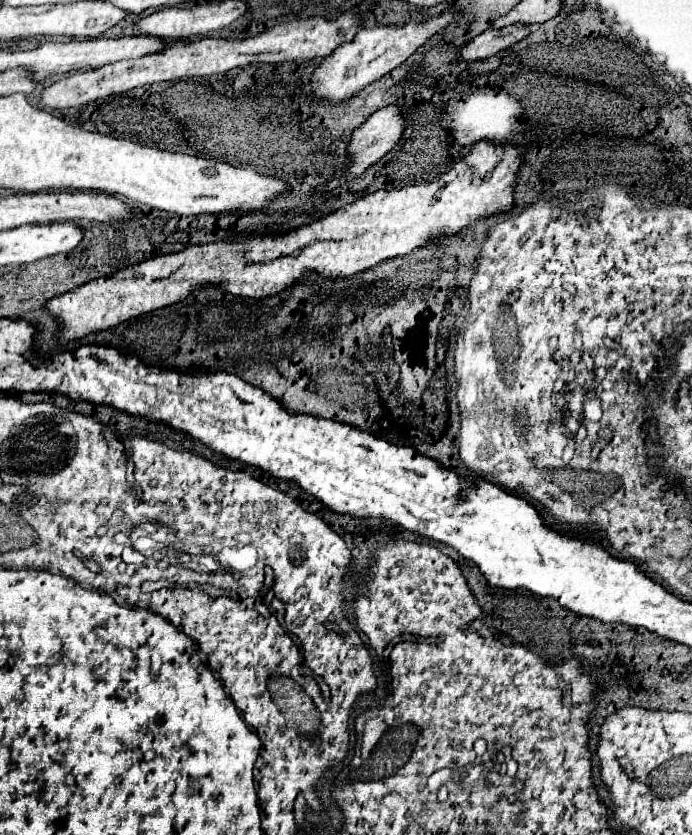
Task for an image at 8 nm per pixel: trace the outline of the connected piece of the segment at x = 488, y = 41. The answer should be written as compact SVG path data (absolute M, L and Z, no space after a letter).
M516 23L504 29L488 29L482 35L478 35L476 39L472 39L460 53L460 57L464 61L478 61L478 59L488 59L492 55L496 55L502 49L508 49L516 43L520 43L524 37L528 37L532 33L532 25L524 25L524 23Z

